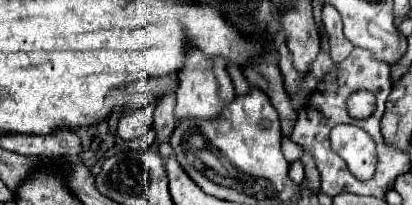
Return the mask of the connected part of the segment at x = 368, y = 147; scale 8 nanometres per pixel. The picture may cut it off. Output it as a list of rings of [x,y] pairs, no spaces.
[[[340,124],[330,130],[332,150],[348,164],[348,170],[360,178],[372,178],[376,170],[376,148],[374,140],[352,124]]]

